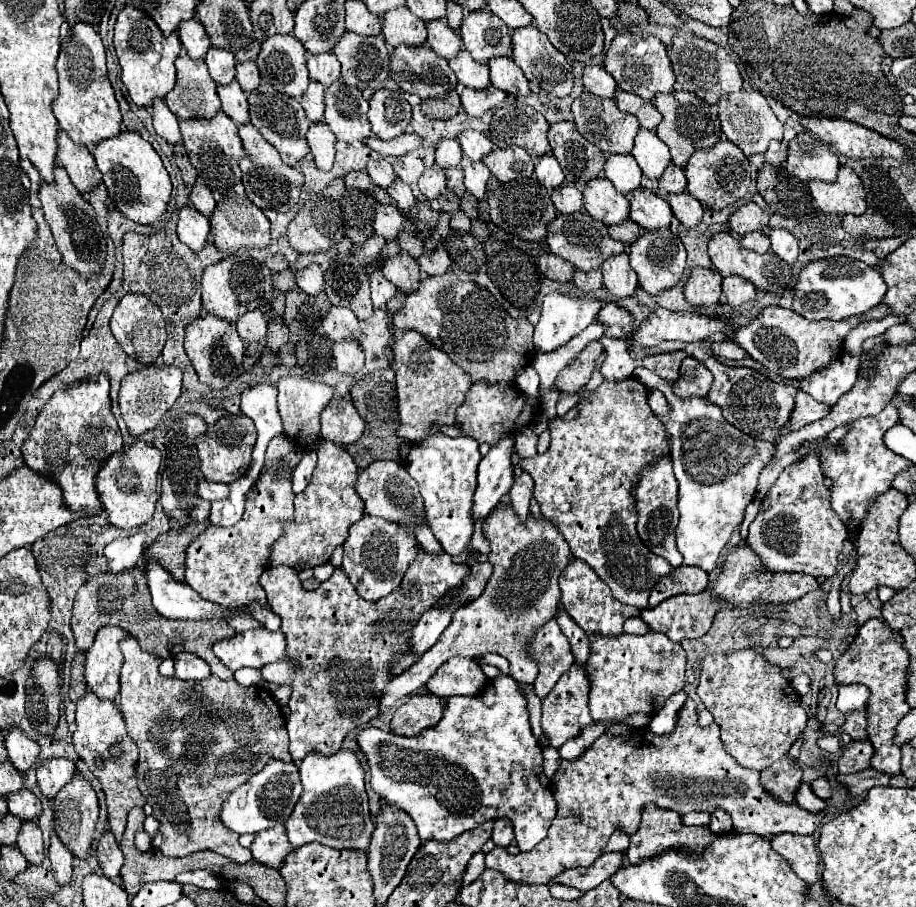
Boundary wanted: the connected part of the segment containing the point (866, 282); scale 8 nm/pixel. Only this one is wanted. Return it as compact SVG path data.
M829 257L815 263L809 263L801 271L801 281L795 285L793 311L807 319L847 319L853 315L861 315L873 307L877 307L887 293L887 285L879 271L873 267L853 261L849 257Z

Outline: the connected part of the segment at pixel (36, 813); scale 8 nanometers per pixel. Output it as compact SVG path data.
M21 789L17 793L11 793L7 797L7 805L9 805L9 813L19 817L21 821L37 821L43 813L41 801L29 789Z

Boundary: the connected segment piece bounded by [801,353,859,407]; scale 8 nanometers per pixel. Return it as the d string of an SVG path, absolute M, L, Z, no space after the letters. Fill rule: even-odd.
M843 353L829 367L803 379L801 381L803 391L807 391L815 401L821 401L833 407L855 384L858 368L859 357L851 357L849 353Z

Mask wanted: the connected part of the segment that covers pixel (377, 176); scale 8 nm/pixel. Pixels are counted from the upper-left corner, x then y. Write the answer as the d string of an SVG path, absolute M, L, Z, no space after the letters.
M371 161L367 165L367 173L373 179L373 183L379 185L381 189L387 189L393 183L393 179L395 179L393 167L387 161Z

